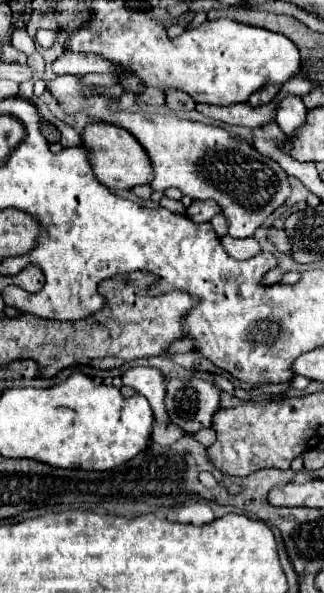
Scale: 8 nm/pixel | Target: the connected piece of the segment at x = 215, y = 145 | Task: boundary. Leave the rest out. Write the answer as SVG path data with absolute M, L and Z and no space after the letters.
M62 74L48 82L48 92L66 114L86 114L102 122L128 130L146 150L152 162L152 190L178 188L190 198L216 200L228 220L228 236L248 238L264 224L272 210L282 206L290 196L286 172L270 158L262 156L254 146L242 138L230 136L220 126L182 120L174 114L150 114L144 110L128 112L120 108L120 100L104 92L94 94L96 86L82 82L82 76Z

